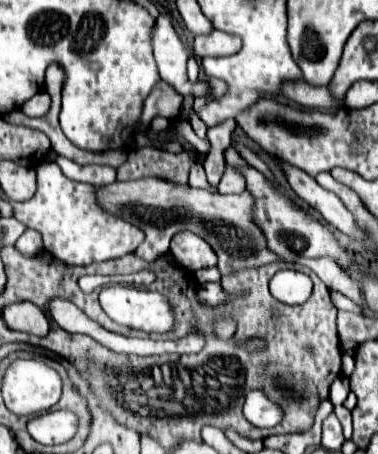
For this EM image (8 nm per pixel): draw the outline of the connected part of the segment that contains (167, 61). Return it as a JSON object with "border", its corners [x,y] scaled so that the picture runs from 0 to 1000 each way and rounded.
{"border":[[[423,35],[413,44],[413,70],[402,84],[402,101],[407,101],[407,128],[423,154],[423,172],[444,181],[471,207],[481,211],[503,207],[519,216],[548,203],[550,183],[497,176],[492,137],[497,137],[503,110],[471,84],[444,35]]]}

